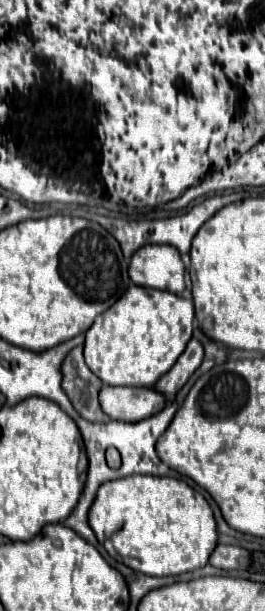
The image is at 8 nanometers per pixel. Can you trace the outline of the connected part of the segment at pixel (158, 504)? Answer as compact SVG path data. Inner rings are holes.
M131 474L119 480L103 482L89 508L89 526L111 558L115 558L117 562L131 560L133 564L125 566L147 576L177 576L201 568L207 564L213 548L217 546L217 526L211 506L187 482L177 478Z

